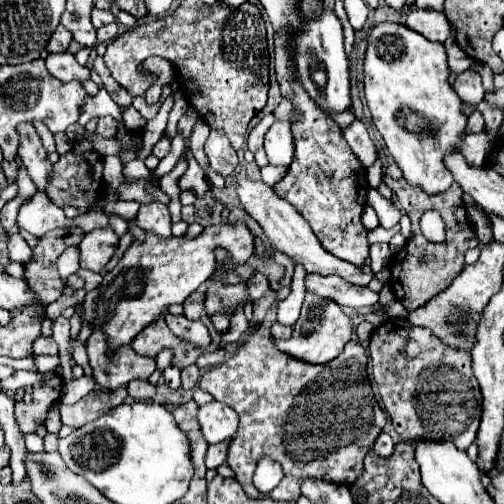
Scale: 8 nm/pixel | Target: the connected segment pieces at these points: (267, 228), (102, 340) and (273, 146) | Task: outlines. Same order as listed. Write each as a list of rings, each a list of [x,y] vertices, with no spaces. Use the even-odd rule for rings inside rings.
[[[242,179],[242,183],[238,183],[238,187],[236,187],[236,193],[238,193],[238,199],[240,199],[242,207],[246,209],[246,213],[262,225],[266,237],[270,239],[270,245],[274,249],[290,255],[296,263],[302,263],[308,273],[338,275],[338,277],[342,277],[342,279],[346,279],[348,283],[354,283],[354,285],[368,285],[370,283],[370,279],[372,279],[370,273],[362,273],[360,267],[350,265],[348,261],[342,261],[342,259],[334,257],[332,253],[328,253],[326,249],[322,249],[322,245],[314,237],[310,225],[306,225],[306,219],[288,201],[278,197],[274,193],[274,189],[268,187],[264,181]]]
[[[100,329],[88,339],[92,377],[102,389],[118,389],[132,379],[148,379],[156,371],[156,359],[134,353],[130,345],[108,351],[108,337]]]
[[[282,99],[282,103],[274,111],[274,125],[268,129],[264,137],[264,147],[268,161],[272,165],[290,165],[294,157],[294,141],[292,141],[292,131],[290,131],[290,111],[292,103]]]

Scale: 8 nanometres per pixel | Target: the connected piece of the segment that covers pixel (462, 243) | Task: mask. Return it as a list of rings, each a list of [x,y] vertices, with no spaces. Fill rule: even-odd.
[[[384,175],[384,183],[394,191],[400,207],[406,211],[406,215],[412,221],[412,239],[408,239],[406,245],[392,259],[390,285],[394,289],[394,295],[398,297],[398,301],[402,301],[408,311],[414,311],[414,309],[422,307],[424,303],[428,303],[434,295],[444,291],[454,281],[454,277],[460,275],[460,271],[466,265],[464,253],[470,247],[476,247],[476,235],[466,217],[466,209],[462,203],[462,189],[458,189],[456,183],[450,185],[450,189],[446,189],[444,193],[436,193],[436,195],[428,195],[424,189],[410,185],[408,181],[404,181],[404,177],[392,179],[392,177]],[[428,209],[434,209],[442,215],[442,219],[446,223],[446,243],[436,245],[436,243],[426,241],[426,237],[422,235],[420,217]]]

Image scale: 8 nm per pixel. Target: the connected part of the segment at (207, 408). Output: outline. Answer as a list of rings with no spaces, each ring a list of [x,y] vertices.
[[[218,401],[200,407],[198,421],[208,443],[220,443],[232,439],[238,429],[238,413],[232,407],[222,405]]]

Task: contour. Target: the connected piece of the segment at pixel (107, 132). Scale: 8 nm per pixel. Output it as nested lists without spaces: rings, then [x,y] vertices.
[[[111,116],[101,117],[98,125],[96,125],[96,131],[98,131],[102,137],[106,137],[106,139],[114,139],[116,133],[118,133],[118,125],[120,125],[120,123]]]

